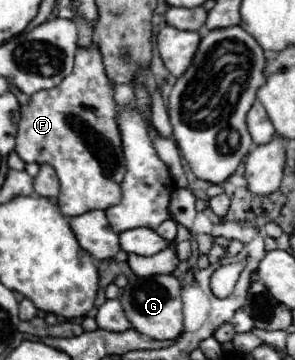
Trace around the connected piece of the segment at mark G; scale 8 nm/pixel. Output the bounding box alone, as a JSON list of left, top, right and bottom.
[120,275,182,341]

